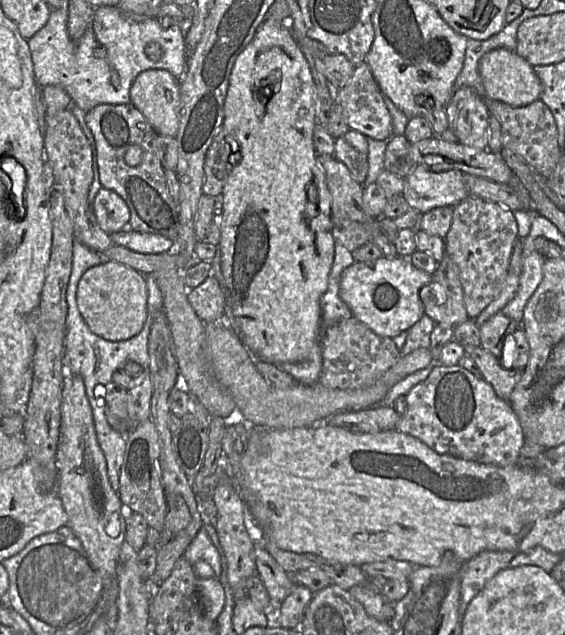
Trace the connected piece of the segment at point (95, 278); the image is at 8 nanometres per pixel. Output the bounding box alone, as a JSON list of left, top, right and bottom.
[77,260,147,341]

